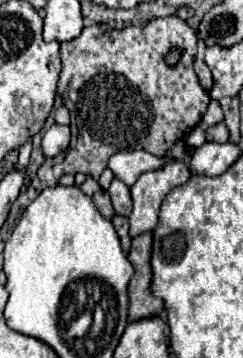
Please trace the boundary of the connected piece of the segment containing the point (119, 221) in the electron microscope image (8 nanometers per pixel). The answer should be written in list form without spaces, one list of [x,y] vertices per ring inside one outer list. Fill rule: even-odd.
[[[114,216],[114,218],[112,218],[112,224],[114,224],[114,228],[116,228],[118,236],[120,236],[122,250],[128,254],[128,252],[130,252],[130,242],[132,242],[132,238],[130,238],[130,234],[128,234],[128,218],[126,218],[126,216]]]

